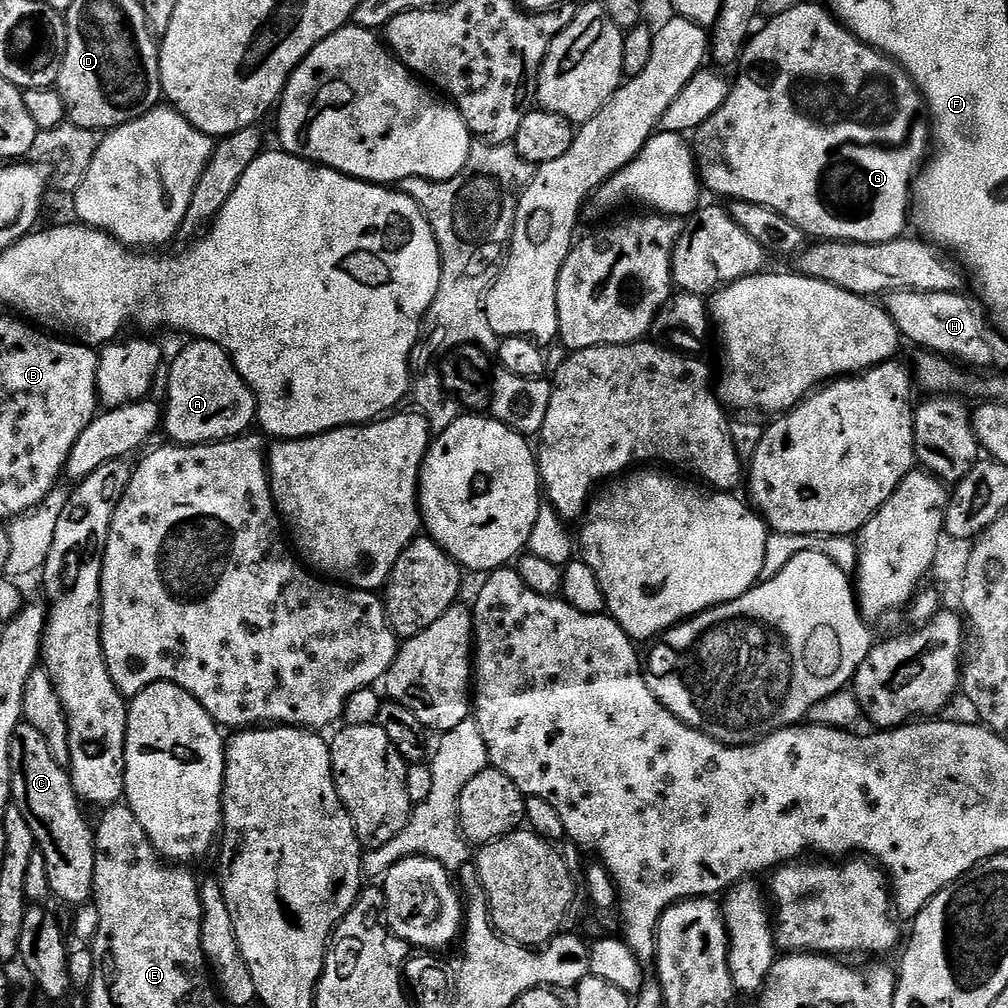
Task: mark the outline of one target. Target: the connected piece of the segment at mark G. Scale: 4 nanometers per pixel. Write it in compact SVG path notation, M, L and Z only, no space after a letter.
M809 2L806 5L796 5L792 9L786 10L784 13L771 17L766 23L768 25L766 25L761 32L759 29L759 31L749 39L748 43L745 44L744 55L741 56L738 61L740 73L737 74L736 81L734 79L731 81L726 102L722 102L720 109L710 118L706 118L706 122L702 122L702 126L696 129L694 133L694 155L698 165L700 183L707 191L709 188L710 191L717 192L720 196L728 196L727 199L729 201L741 200L742 202L757 204L758 206L766 206L770 210L778 210L778 214L790 218L790 222L794 222L794 226L798 226L804 233L812 238L819 238L822 240L853 240L854 242L862 242L863 244L866 242L890 242L891 240L898 239L899 236L905 235L906 229L904 229L904 227L910 224L912 185L930 152L930 120L925 112L926 105L921 97L920 91L916 89L915 82L905 74L903 68L901 68L896 61L891 60L889 56L885 56L884 53L879 52L876 48L872 48L868 44L863 44L863 42L855 36L851 28L847 28L847 26L840 23L839 19L837 19L825 5L824 8L820 4L815 4L815 2Z

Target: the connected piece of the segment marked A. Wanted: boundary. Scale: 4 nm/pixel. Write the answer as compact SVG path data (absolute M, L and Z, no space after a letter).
M193 339L176 356L168 372L168 401L162 404L162 432L176 446L214 444L245 435L256 420L256 398L214 342Z

